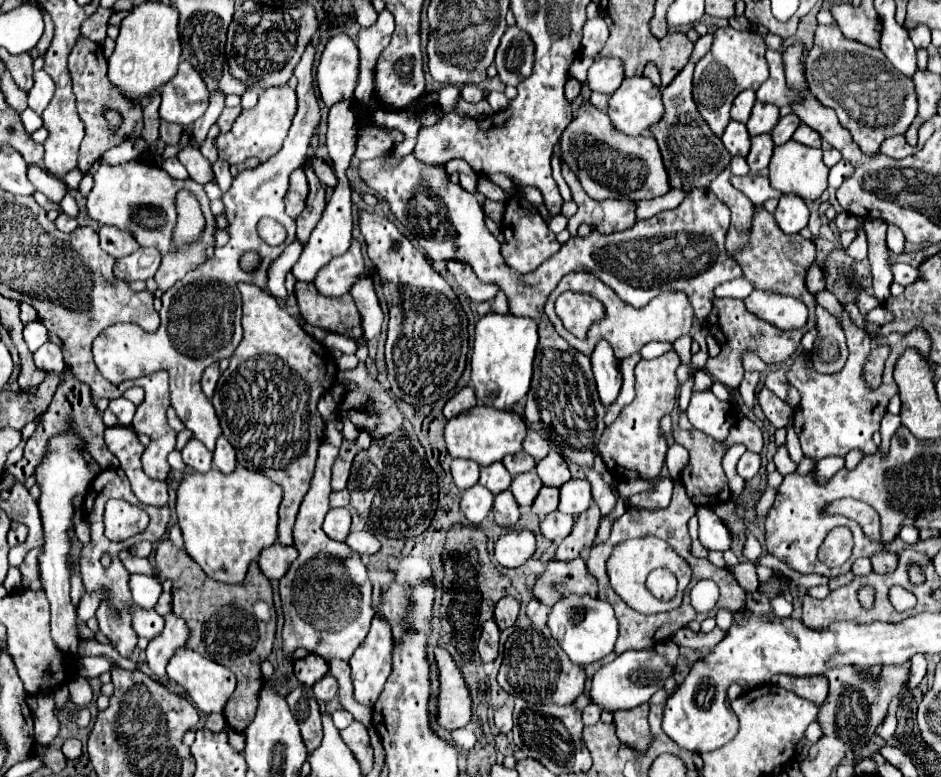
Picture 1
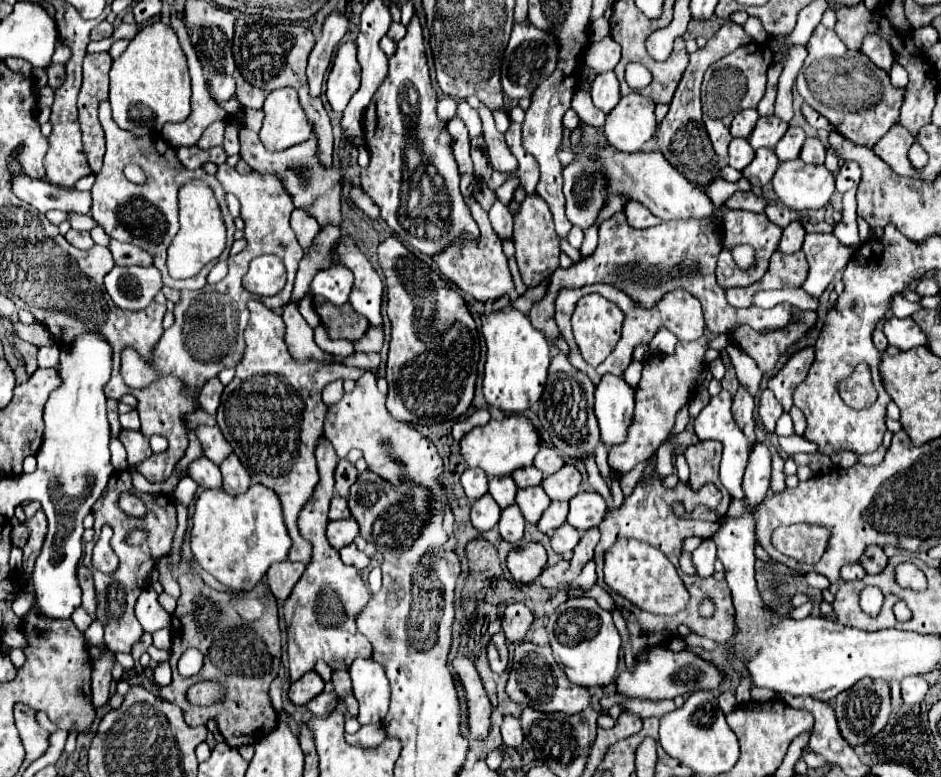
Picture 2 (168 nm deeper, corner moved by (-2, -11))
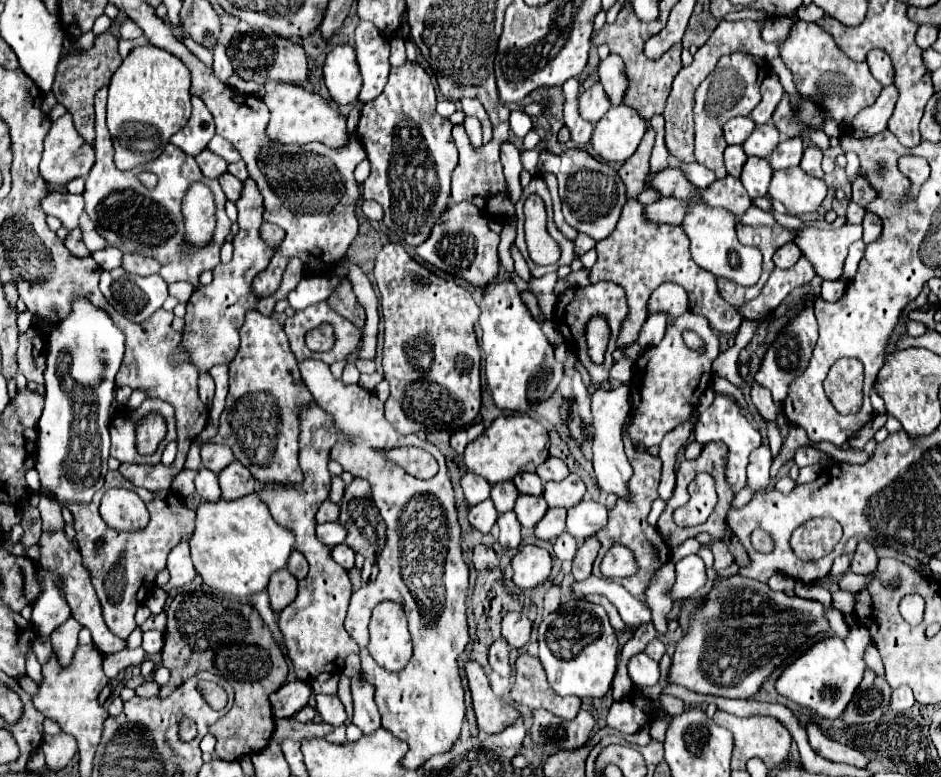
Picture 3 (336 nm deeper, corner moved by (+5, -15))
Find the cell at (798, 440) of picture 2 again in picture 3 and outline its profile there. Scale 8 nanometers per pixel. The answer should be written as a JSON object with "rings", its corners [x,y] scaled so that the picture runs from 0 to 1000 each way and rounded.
{"rings":[[[760,508],[758,519],[753,521],[753,526],[749,526],[736,552],[736,562],[741,570],[756,570],[756,568],[766,568],[773,573],[775,583],[773,583],[773,601],[770,601],[770,619],[775,624],[775,629],[779,634],[787,632],[792,627],[792,601],[794,601],[794,588],[800,578],[804,578],[811,565],[807,560],[807,555],[787,534],[787,526],[783,524],[779,511],[773,508]]]}

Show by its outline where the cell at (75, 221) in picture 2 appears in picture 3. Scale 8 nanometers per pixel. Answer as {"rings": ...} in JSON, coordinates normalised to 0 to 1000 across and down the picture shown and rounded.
{"rings":[[[88,297],[88,313],[92,313],[92,318],[97,323],[103,323],[103,320],[109,320],[114,313],[112,308],[103,300],[103,297]]]}

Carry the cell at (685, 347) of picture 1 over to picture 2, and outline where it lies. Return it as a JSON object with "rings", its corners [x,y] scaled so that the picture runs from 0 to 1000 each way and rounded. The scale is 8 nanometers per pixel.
{"rings":[[[699,423],[697,431],[695,431],[695,439],[689,441],[691,452],[693,454],[706,454],[706,457],[712,457],[716,452],[716,444],[718,444],[718,434],[710,426],[710,423]]]}

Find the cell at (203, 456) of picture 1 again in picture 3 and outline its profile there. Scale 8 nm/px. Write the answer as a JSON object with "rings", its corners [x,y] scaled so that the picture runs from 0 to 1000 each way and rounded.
{"rings":[[[211,604],[209,614],[207,614],[207,627],[209,634],[218,642],[218,645],[233,645],[235,642],[235,629],[231,622],[231,611],[222,604]]]}

